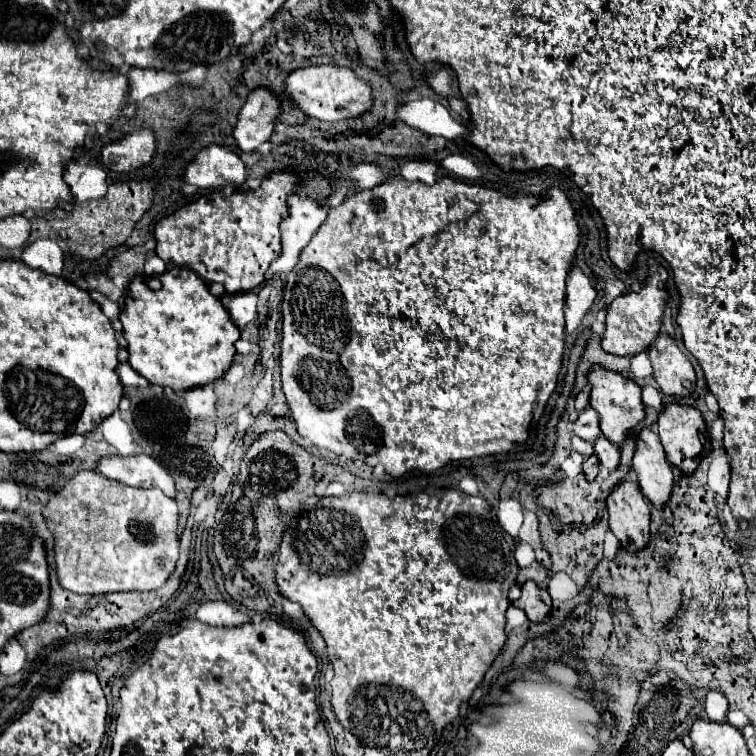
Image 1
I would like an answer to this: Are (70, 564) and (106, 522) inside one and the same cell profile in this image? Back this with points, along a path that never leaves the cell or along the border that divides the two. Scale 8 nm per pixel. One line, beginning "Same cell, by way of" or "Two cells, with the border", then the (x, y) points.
Same cell, by way of (71, 554)

